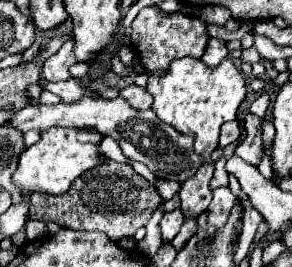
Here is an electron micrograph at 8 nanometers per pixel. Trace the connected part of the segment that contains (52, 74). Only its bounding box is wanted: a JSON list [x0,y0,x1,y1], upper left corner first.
[42,41,76,81]

